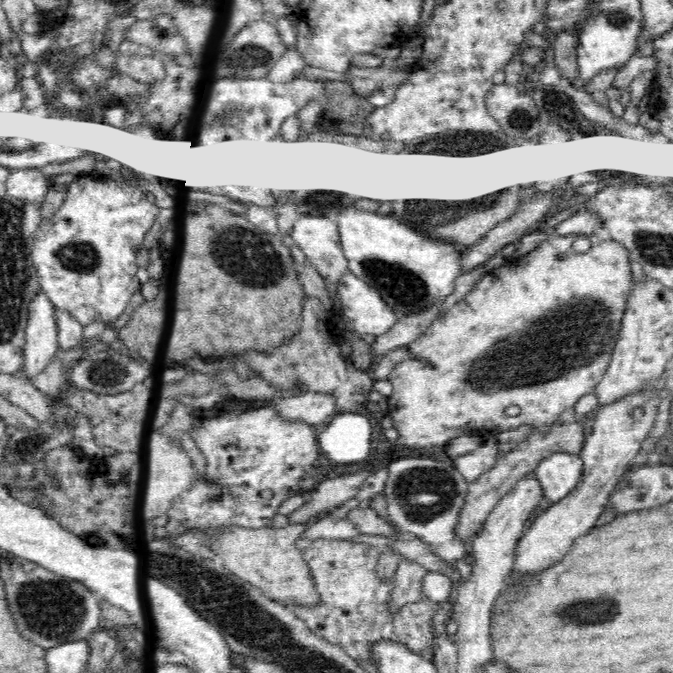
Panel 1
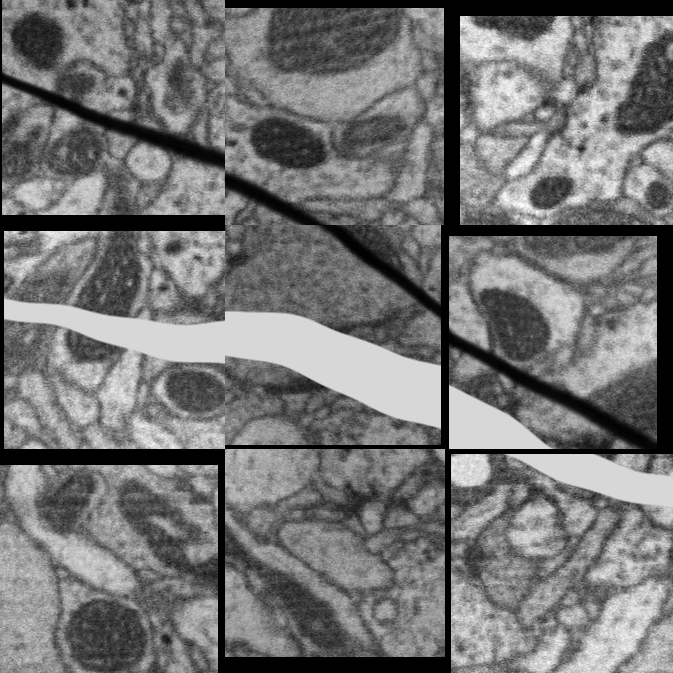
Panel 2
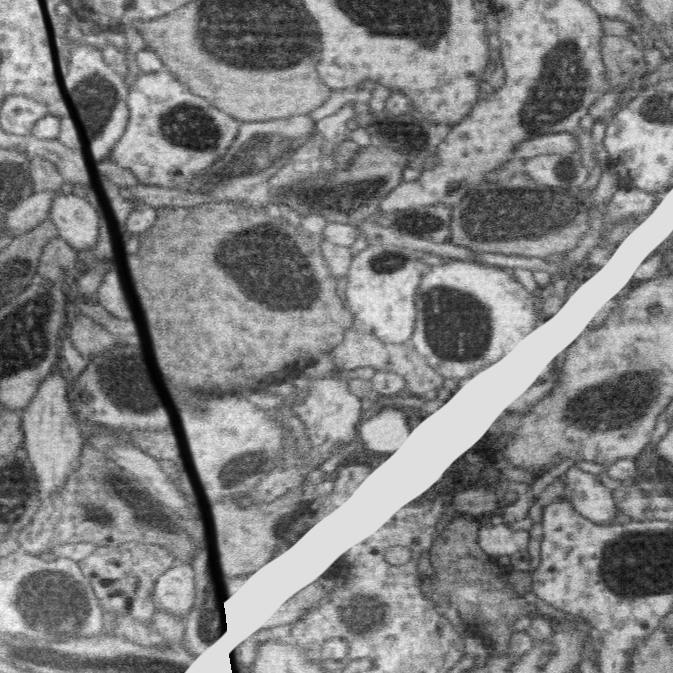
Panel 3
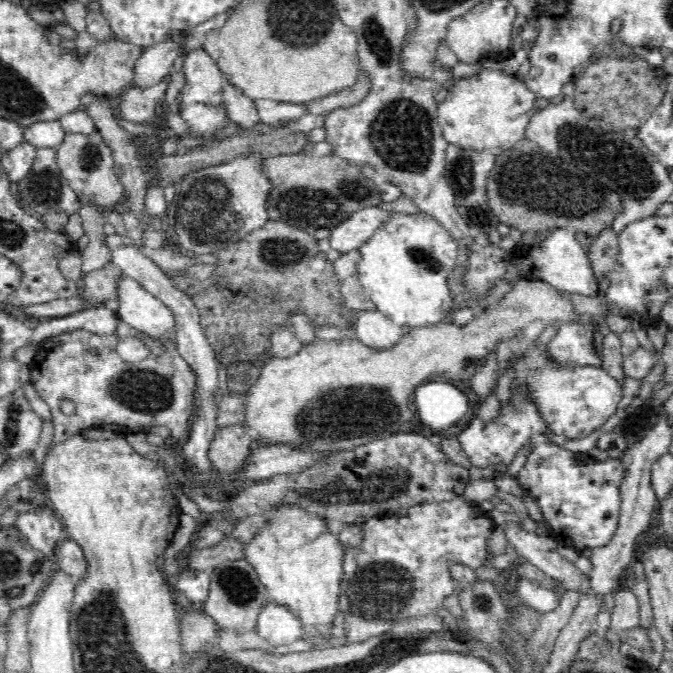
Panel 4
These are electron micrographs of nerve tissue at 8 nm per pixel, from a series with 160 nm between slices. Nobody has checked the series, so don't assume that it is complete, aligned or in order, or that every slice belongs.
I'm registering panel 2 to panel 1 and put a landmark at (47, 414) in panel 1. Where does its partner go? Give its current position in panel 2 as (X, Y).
(135, 425)

